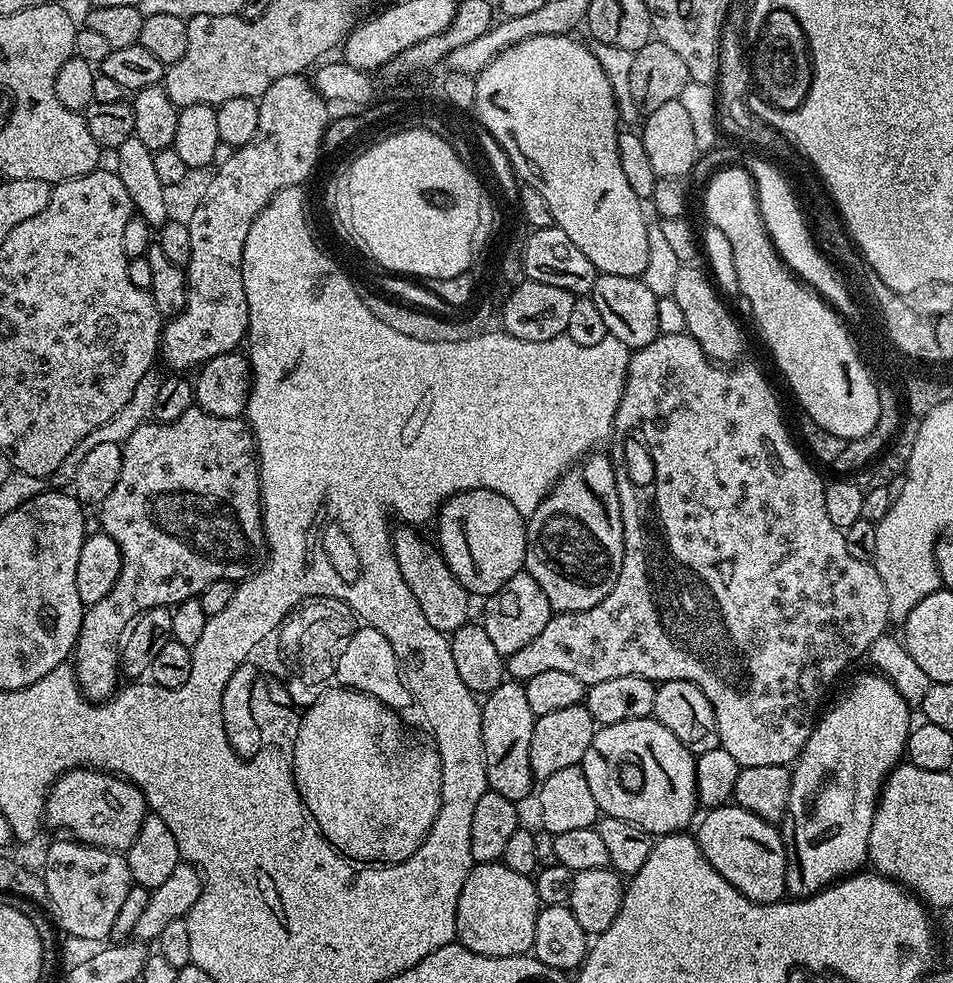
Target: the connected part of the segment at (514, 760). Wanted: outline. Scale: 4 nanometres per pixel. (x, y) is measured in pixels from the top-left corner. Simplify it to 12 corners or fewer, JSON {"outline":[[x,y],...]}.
{"outline":[[523,683],[487,693],[480,717],[488,787],[521,802],[534,792]]}

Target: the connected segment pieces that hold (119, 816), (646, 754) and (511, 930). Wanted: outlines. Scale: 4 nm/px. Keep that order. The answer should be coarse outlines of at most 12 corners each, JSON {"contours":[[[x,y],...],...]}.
{"contours":[[[71,768],[43,819],[123,853],[150,809],[119,774]],[[652,716],[597,727],[603,815],[653,837],[697,815],[696,761]],[[476,864],[458,894],[456,940],[494,958],[531,953],[532,876]]]}

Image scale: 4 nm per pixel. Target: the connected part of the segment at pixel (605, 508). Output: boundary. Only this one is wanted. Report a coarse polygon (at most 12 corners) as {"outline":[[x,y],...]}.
{"outline":[[596,450],[527,517],[524,568],[553,613],[618,582],[624,523]]}

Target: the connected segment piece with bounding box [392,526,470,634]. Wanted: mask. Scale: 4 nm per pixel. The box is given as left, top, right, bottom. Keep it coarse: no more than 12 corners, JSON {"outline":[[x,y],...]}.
{"outline":[[412,526],[392,553],[426,622],[454,633],[469,623],[470,593],[439,547]]}

